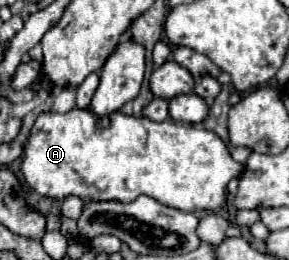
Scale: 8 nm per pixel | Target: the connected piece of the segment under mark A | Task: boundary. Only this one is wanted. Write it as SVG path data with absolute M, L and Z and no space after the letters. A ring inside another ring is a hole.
M73 109L69 113L41 113L31 129L31 135L27 139L25 145L25 155L23 155L23 163L21 163L21 171L25 175L25 181L41 195L53 197L53 199L63 199L69 195L77 195L81 199L101 199L101 201L109 201L109 199L117 199L121 203L131 203L133 199L137 199L139 195L149 195L153 199L157 199L159 203L173 207L173 209L181 209L181 211L217 211L221 205L225 205L227 201L227 183L233 177L239 177L243 173L243 165L233 161L227 145L219 139L219 135L215 135L209 129L203 127L195 127L195 125L187 125L187 123L177 123L177 121L151 121L149 117L129 117L123 113L113 113L111 115L111 125L105 129L97 127L97 117L89 111L89 109Z

